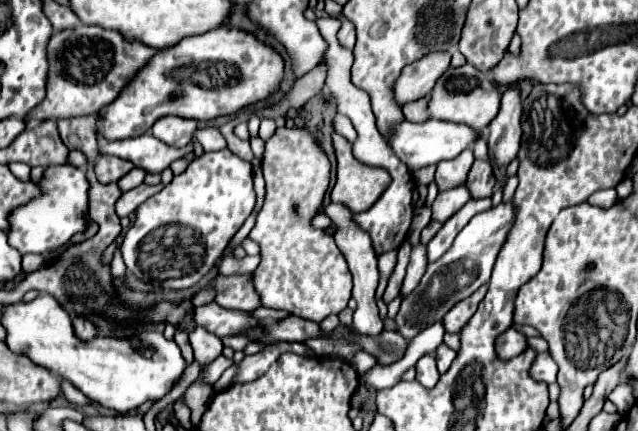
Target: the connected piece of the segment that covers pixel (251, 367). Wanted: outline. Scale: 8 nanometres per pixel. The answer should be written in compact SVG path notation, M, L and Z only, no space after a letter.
M276 341L274 345L266 345L264 351L256 353L256 355L248 355L244 357L240 363L238 363L238 377L234 379L234 383L244 383L244 381L254 381L258 379L282 353L286 351L292 351L292 353L298 353L298 355L306 355L306 357L312 357L312 349L304 347L302 343L284 343L284 341Z

